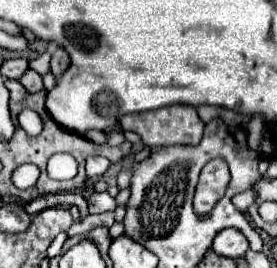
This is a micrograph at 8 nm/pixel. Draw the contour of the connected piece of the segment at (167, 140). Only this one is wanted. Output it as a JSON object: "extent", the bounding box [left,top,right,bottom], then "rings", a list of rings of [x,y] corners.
{"extent":[119,104,203,148],"rings":[[[185,104],[165,106],[151,112],[125,114],[119,118],[119,124],[123,130],[137,132],[143,144],[149,148],[195,144],[203,136],[203,120],[197,116],[193,106]]]}

